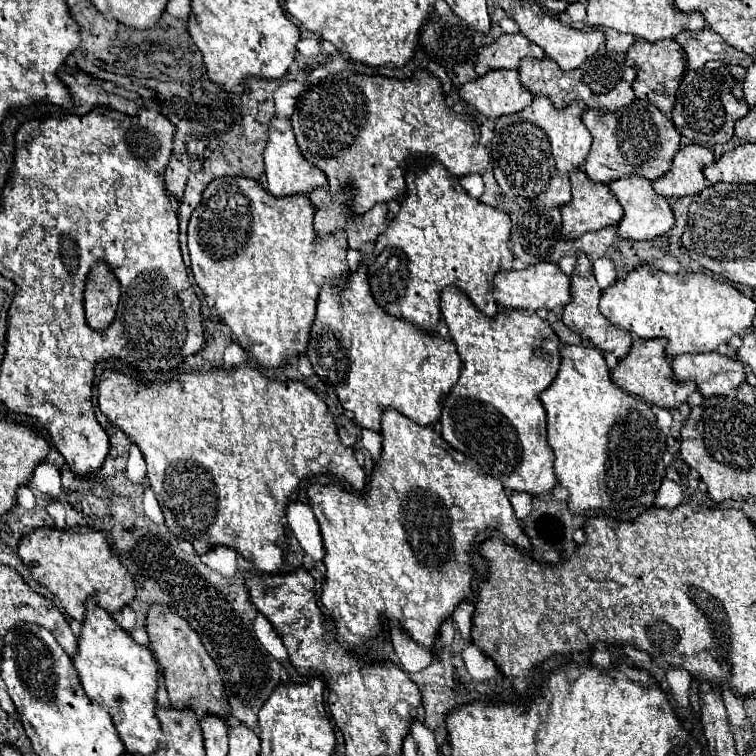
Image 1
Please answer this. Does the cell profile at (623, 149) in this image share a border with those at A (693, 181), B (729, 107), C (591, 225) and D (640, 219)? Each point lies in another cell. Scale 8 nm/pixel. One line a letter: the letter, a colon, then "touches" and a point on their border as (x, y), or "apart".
A: touches (669, 167)
B: touches (675, 126)
C: touches (592, 177)
D: touches (629, 175)

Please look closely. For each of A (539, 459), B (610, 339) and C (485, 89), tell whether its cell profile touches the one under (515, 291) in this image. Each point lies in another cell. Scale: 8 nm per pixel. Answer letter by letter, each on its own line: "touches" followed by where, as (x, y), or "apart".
A: touches (518, 308)
B: touches (570, 291)
C: apart

